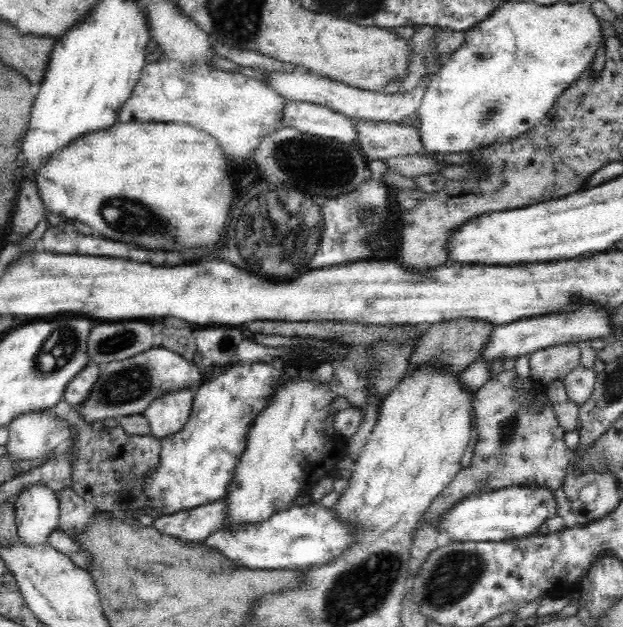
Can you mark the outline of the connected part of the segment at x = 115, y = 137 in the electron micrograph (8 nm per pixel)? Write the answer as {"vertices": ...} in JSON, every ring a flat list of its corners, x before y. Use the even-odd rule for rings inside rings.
{"vertices":[[128,122,127,124,116,123,104,131,97,131,69,143,64,149,57,151,51,158,35,173,36,188,40,193,40,198,46,206,48,213,56,213,63,220,74,223,83,223,92,228,95,236,104,237,112,241,128,245,136,245,142,249,152,249,152,251,182,251,184,249,198,249,198,247,212,247,218,245,224,237,228,213,234,193,232,182,228,174,228,160,220,147,219,141,214,139,209,133,191,125,179,123,160,123,160,122]]}

